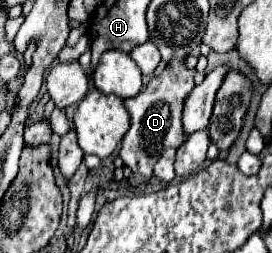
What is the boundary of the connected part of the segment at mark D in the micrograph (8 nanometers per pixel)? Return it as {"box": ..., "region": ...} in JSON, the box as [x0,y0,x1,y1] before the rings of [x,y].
{"box":[119,59,195,185],"region":[[[173,59],[171,63],[167,63],[165,71],[159,77],[153,77],[139,95],[125,99],[125,107],[131,115],[131,127],[121,141],[119,157],[131,169],[131,177],[127,179],[129,185],[147,183],[153,175],[153,167],[159,161],[159,157],[169,147],[177,149],[183,145],[185,135],[181,135],[181,109],[187,95],[195,87],[193,77],[195,69],[187,69],[185,59]]]}

